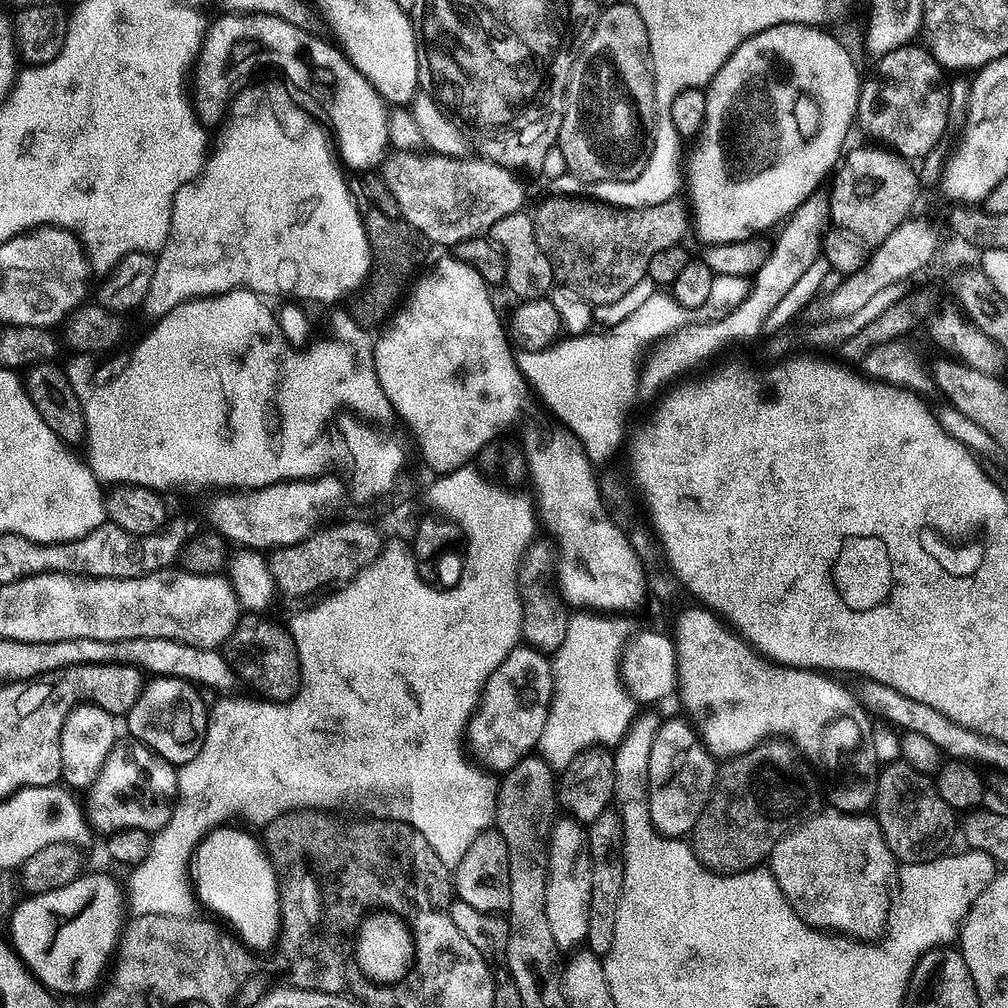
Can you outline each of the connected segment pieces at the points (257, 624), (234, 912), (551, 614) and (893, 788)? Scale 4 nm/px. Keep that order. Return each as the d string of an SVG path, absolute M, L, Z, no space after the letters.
M248 612L241 615L226 645L228 664L237 677L240 676L266 701L289 701L300 689L300 658L295 639L268 614Z
M223 826L219 828L215 828L214 831L209 833L204 837L203 841L198 847L198 851L194 856L194 884L195 887L199 890L199 893L202 895L202 900L209 904L210 907L213 908L214 911L218 912L222 917L229 920L230 923L233 924L234 927L240 931L240 936L245 940L246 943L249 944L252 948L268 948L277 943L279 934L280 934L280 887L278 886L278 882L276 881L276 867L272 865L270 862L270 858L268 857L268 853L266 853L264 846L261 844L259 839L256 840L251 836L248 832L243 832L240 828L232 828L234 826Z
M533 539L529 548L524 551L517 582L520 588L520 601L524 603L523 639L531 647L539 648L545 654L552 654L558 646L562 646L562 638L566 638L570 608L554 583L557 579L557 557L554 555L553 545L547 539L544 539L545 541L540 539Z
M903 762L881 767L880 779L876 781L874 815L883 830L884 840L901 865L937 860L951 849L948 847L952 844L952 835L958 832L957 813L942 802L935 779Z

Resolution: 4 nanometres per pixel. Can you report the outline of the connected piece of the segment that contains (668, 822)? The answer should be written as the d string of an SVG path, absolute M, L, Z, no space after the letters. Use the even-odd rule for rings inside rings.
M684 718L665 719L654 740L648 771L651 827L661 836L687 837L712 796L712 789L716 787L717 771L717 761L695 727Z

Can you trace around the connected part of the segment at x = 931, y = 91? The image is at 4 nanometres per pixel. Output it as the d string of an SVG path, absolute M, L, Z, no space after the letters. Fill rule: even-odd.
M913 42L902 46L898 50L890 50L890 54L879 57L878 63L880 64L876 68L876 72L880 77L877 80L872 80L863 85L860 94L860 110L858 113L858 124L859 127L864 127L864 132L868 136L873 136L873 141L879 142L881 145L891 148L895 152L899 152L901 156L905 158L913 158L912 156L917 156L917 158L923 158L931 154L931 152L937 151L941 146L940 139L944 136L944 131L948 128L948 115L952 112L952 92L948 89L948 76L949 73L944 69L936 59L933 58L932 53L928 51L927 47L921 46L919 48L919 43Z

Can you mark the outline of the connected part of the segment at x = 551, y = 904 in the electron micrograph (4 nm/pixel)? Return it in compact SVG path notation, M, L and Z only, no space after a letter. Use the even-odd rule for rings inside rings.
M560 818L560 819L557 819L555 821L555 823L553 823L552 833L548 835L548 867L546 869L546 871L548 873L548 885L546 886L546 916L548 918L550 918L550 930L554 930L554 940L555 940L556 944L559 945L559 947L562 950L575 949L577 946L583 945L585 943L585 941L587 941L587 938L588 938L588 915L590 914L590 902L592 901L592 849L589 847L589 844L588 844L588 833L586 831L585 825L583 823L581 823L581 821L579 819L576 819L576 818L568 818L568 819L572 819L572 820L563 820L563 818Z

